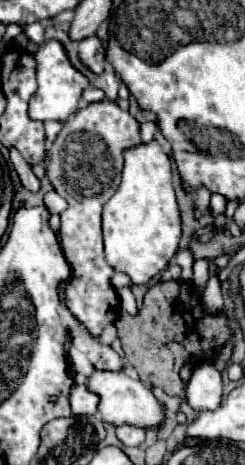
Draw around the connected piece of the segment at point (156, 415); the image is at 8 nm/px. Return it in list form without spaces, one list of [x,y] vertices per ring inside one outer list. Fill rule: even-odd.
[[[122,356],[125,363],[124,370],[120,372],[94,370],[88,376],[86,386],[90,388],[90,392],[100,396],[100,404],[98,404],[98,412],[102,414],[102,420],[114,426],[122,426],[122,424],[130,424],[130,426],[140,426],[140,428],[156,428],[158,424],[164,422],[164,414],[162,414],[162,404],[154,398],[152,390],[148,390],[140,380],[138,373],[129,366],[126,358]]]

